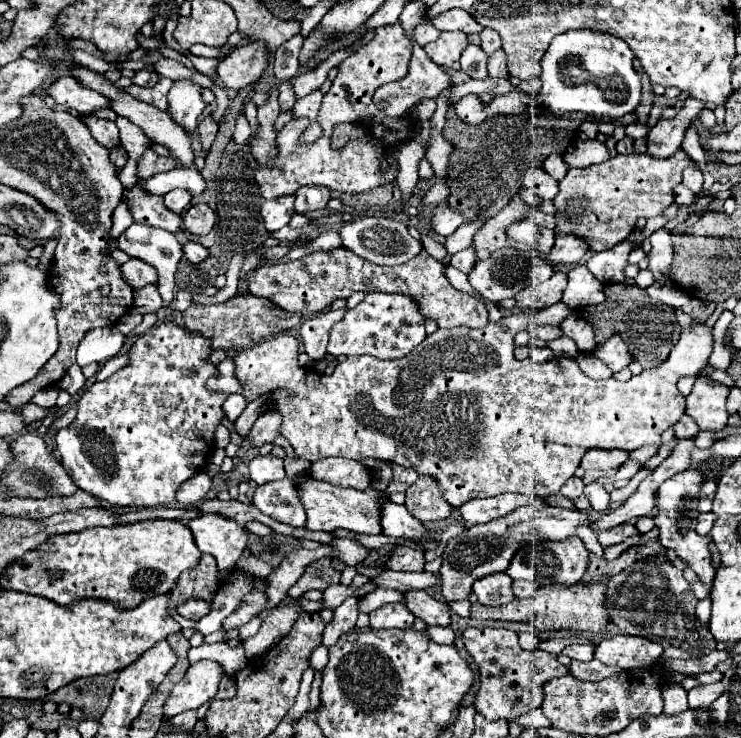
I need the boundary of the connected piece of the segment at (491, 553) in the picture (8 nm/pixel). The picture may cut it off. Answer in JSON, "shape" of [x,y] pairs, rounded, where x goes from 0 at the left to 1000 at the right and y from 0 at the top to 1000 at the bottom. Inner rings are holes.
{"shape":[[[704,687],[694,695],[667,703],[653,711],[640,711],[632,720],[626,720],[621,728],[613,728],[596,752],[596,768],[594,768],[594,798],[602,814],[623,814],[632,812],[637,804],[637,790],[642,785],[650,785],[661,776],[683,774],[691,752],[699,747],[699,741],[734,733],[734,730],[764,730],[775,725],[775,714],[785,709],[783,692],[764,692],[756,687],[737,687],[737,690],[721,690],[721,687]]]}

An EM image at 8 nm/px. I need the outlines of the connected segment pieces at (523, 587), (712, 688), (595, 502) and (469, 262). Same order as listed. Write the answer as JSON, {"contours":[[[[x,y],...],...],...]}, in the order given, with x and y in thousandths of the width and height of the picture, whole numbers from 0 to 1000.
{"contours":[[[[699,785],[699,787],[691,790],[691,801],[694,801],[696,809],[715,809],[726,795],[729,795],[726,787],[704,787],[704,785]]],[[[964,925],[964,928],[942,928],[937,934],[928,936],[928,953],[931,961],[945,961],[945,958],[958,958],[964,953],[966,944],[974,942],[974,925]]],[[[794,654],[788,663],[788,671],[794,673],[802,692],[818,692],[823,687],[823,668],[810,654]]],[[[632,335],[632,337],[626,337],[626,340],[615,343],[615,346],[610,346],[610,354],[607,354],[607,359],[615,362],[618,367],[623,367],[623,370],[634,370],[634,364],[637,364],[640,356],[642,356],[642,346],[640,346],[637,335]]]]}

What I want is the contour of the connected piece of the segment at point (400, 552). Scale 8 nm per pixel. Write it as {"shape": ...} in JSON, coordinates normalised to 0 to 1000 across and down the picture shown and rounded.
{"shape":[[[540,738],[521,760],[521,768],[529,774],[572,774],[572,752],[564,744]]]}

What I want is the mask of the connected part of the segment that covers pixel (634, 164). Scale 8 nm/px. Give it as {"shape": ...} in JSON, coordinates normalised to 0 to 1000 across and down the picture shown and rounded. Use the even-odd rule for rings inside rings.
{"shape":[[[915,202],[907,213],[883,213],[872,207],[831,210],[810,224],[791,229],[769,229],[753,248],[756,259],[748,270],[750,318],[780,318],[791,324],[796,340],[826,337],[842,327],[864,294],[885,294],[910,275],[910,253],[920,245],[920,232],[939,221]]]}

